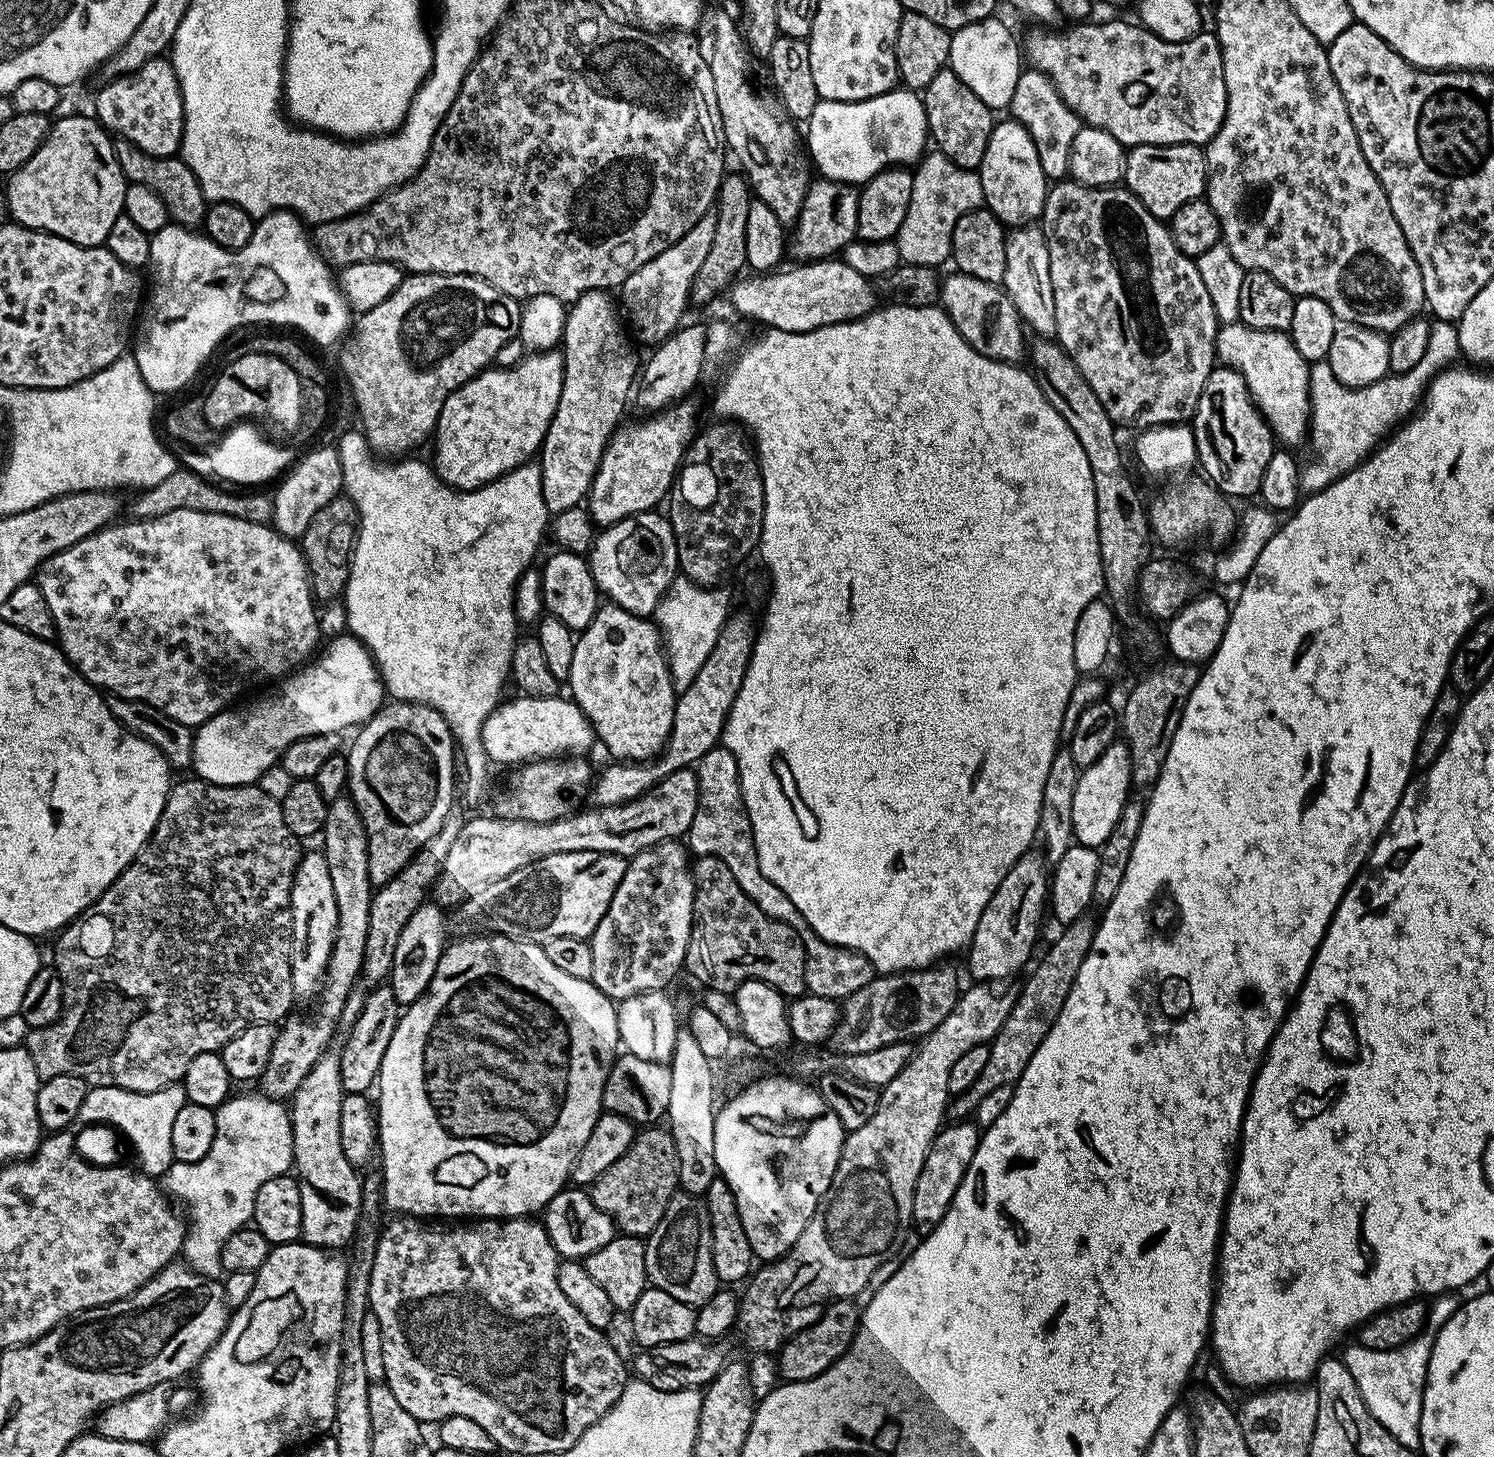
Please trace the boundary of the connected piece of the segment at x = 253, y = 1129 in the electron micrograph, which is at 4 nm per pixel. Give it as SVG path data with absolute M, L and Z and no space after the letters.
M263 1094L236 1095L229 1095L215 1109L216 1133L210 1154L197 1164L172 1163L162 1180L167 1195L188 1207L186 1216L190 1223L182 1249L183 1263L211 1280L220 1280L225 1275L222 1246L239 1228L249 1227L260 1187L270 1178L285 1175L294 1164L289 1109Z

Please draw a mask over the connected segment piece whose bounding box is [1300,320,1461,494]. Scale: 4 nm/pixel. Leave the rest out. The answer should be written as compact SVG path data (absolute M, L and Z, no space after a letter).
M1436 320L1430 330L1430 342L1426 345L1424 356L1406 374L1387 375L1370 386L1361 388L1348 388L1340 384L1338 378L1334 378L1334 370L1326 362L1316 362L1310 367L1310 444L1312 440L1312 457L1300 464L1300 491L1304 494L1320 492L1328 488L1340 476L1345 476L1351 468L1358 467L1367 460L1397 427L1403 425L1420 407L1424 393L1428 390L1428 384L1445 368L1457 363L1456 356L1461 355L1456 324L1447 320Z

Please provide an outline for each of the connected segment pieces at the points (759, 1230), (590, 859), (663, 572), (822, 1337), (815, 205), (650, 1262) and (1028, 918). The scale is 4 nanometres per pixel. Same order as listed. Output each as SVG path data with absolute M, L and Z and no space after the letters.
M789 1075L790 1077L767 1076L751 1081L747 1086L744 1086L748 1088L742 1089L725 1108L723 1105L717 1111L716 1121L714 1122L714 1162L719 1179L726 1181L734 1194L734 1202L738 1202L738 1214L742 1218L746 1238L750 1238L753 1257L760 1259L761 1256L761 1261L771 1262L785 1256L794 1246L794 1242L798 1242L798 1234L802 1234L802 1230L806 1230L806 1222L810 1222L818 1202L826 1194L826 1190L834 1178L834 1170L840 1161L846 1133L842 1122L838 1122L838 1114L834 1114L834 1110L830 1110L830 1106L826 1106L826 1102L820 1097L819 1091L813 1085L812 1088L808 1085L811 1083L800 1078L793 1078L791 1075Z
M571 852L570 854L550 854L514 874L506 874L502 882L493 882L478 894L455 909L456 924L464 934L495 934L508 936L511 940L526 940L543 946L550 938L563 936L591 937L598 922L610 908L614 892L622 880L625 857L605 852Z
M656 510L640 512L607 525L592 541L592 550L586 556L597 589L622 610L645 618L655 613L680 567L672 523L667 515L658 513Z
M848 1298L831 1301L813 1324L806 1325L801 1332L793 1331L789 1335L787 1342L778 1350L778 1376L781 1381L793 1384L814 1378L830 1370L830 1366L834 1366L834 1362L846 1354L860 1325L861 1309L852 1304L855 1303Z
M823 178L813 179L790 232L790 256L793 256L793 261L827 260L843 253L846 245L856 239L859 197L859 191L851 184Z
M678 1190L668 1199L664 1217L646 1237L646 1274L651 1287L666 1290L678 1302L693 1306L705 1304L718 1290L714 1274L712 1231L708 1205L699 1196Z
M1030 850L1010 866L1006 878L998 882L998 890L994 890L994 898L986 902L986 910L982 910L982 918L978 918L978 930L974 930L972 943L966 949L968 956L968 972L976 982L1000 982L1015 972L1025 971L1024 963L1032 956L1032 943L1040 932L1040 919L1046 916L1046 905L1050 900L1050 865L1040 850Z

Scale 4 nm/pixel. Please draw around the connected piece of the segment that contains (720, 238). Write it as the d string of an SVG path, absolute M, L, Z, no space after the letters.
M725 175L720 183L714 205L716 213L714 239L706 259L702 261L702 266L698 269L698 274L694 274L690 295L693 305L710 303L724 287L725 291L741 275L740 268L743 269L746 265L746 221L750 215L753 199L754 193L743 175Z

